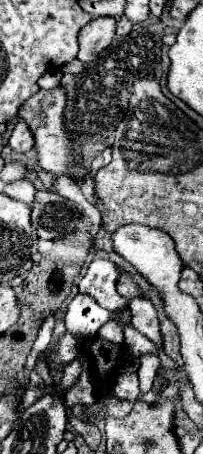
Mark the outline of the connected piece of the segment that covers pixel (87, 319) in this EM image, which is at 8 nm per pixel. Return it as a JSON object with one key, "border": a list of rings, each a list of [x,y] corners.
{"border":[[[78,293],[68,309],[66,309],[66,329],[72,333],[72,335],[80,335],[82,339],[90,337],[90,335],[96,335],[98,329],[112,319],[112,313],[102,309],[96,299],[92,299],[90,295],[84,295],[84,293]]]}

